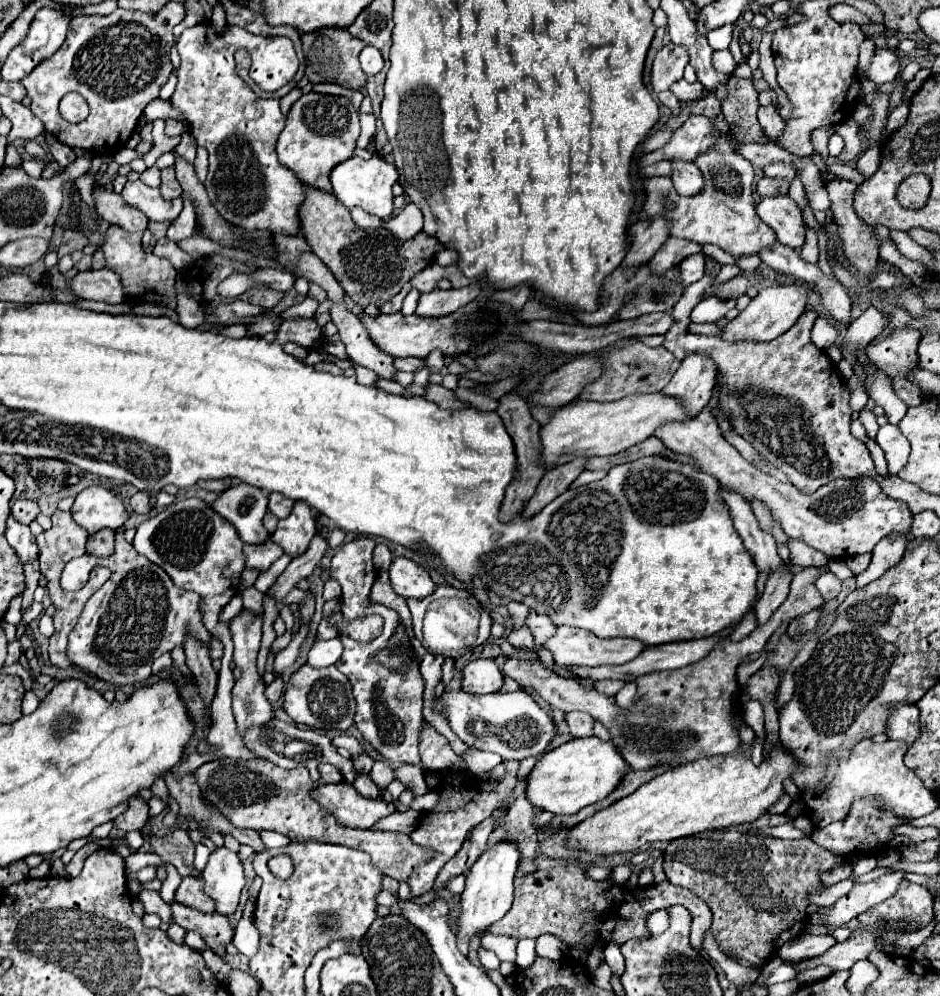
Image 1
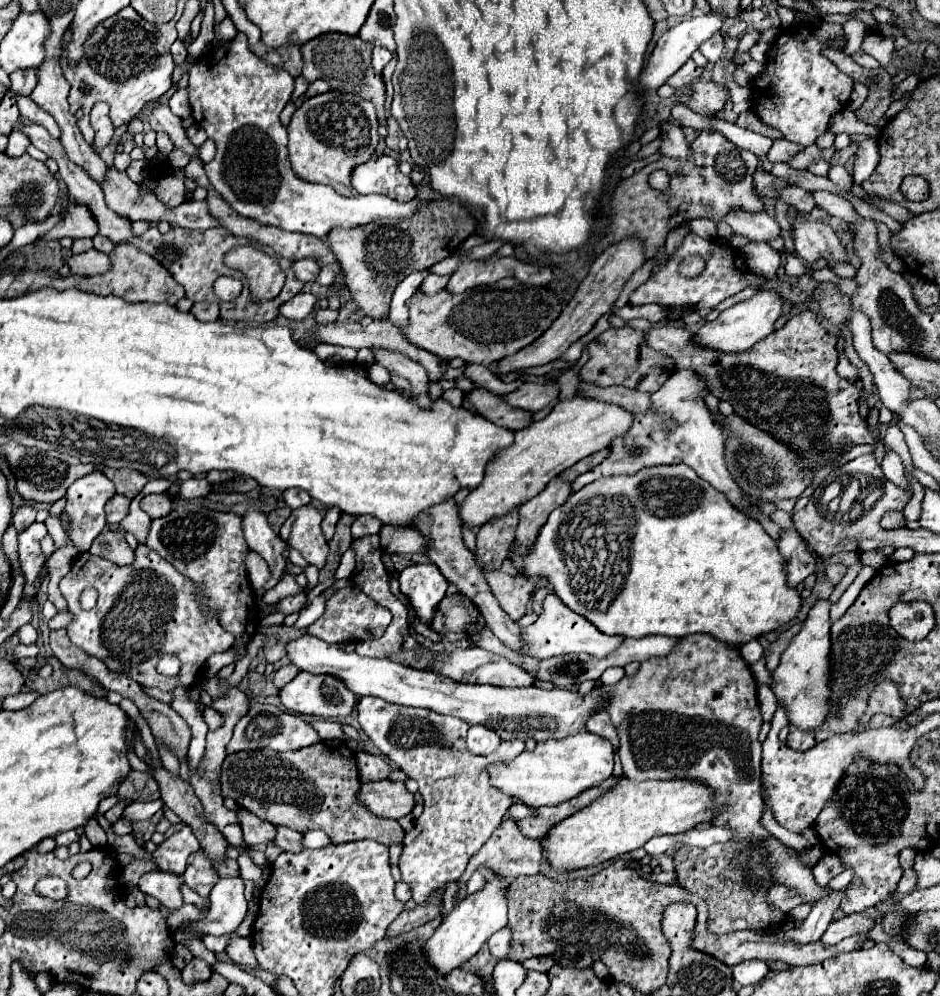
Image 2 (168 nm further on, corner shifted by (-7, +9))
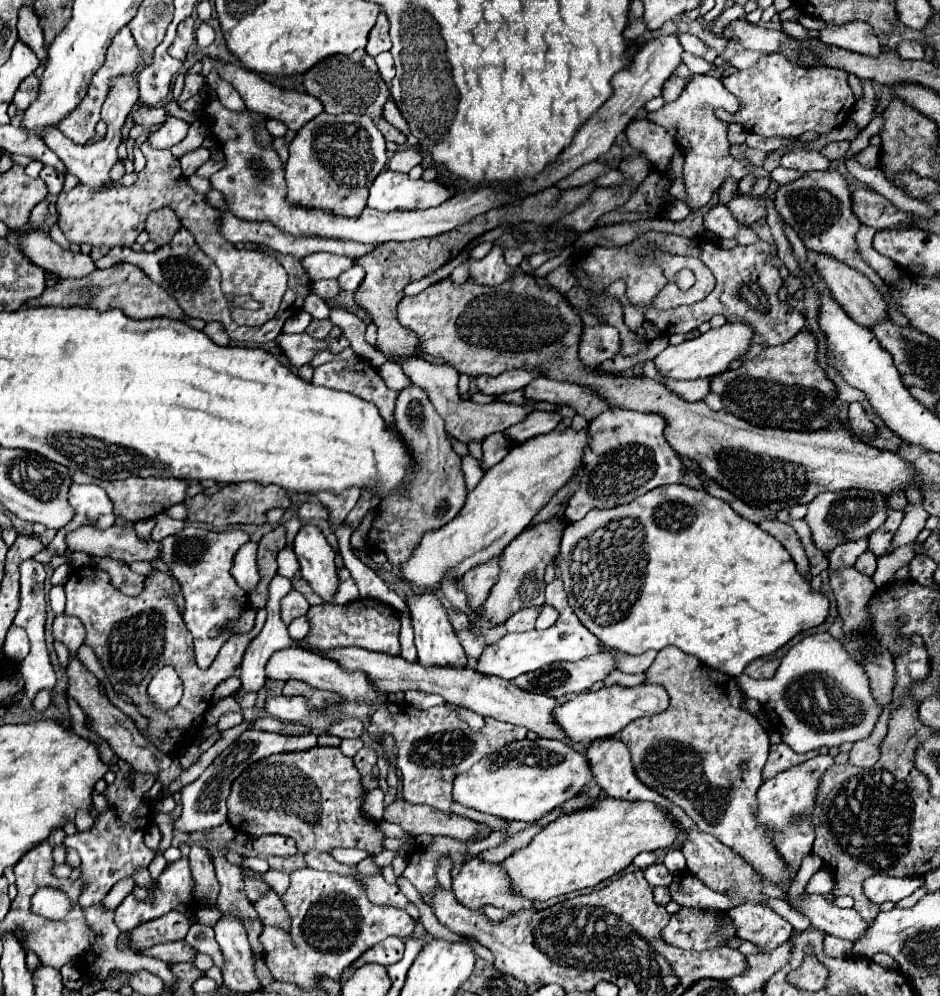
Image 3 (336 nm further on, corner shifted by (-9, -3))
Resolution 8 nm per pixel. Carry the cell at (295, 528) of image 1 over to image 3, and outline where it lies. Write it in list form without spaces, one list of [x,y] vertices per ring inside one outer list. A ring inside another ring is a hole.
[[[313,525],[301,527],[293,541],[293,549],[299,559],[303,579],[307,579],[311,589],[325,603],[333,603],[339,587],[339,577],[333,561],[335,553],[323,533]]]

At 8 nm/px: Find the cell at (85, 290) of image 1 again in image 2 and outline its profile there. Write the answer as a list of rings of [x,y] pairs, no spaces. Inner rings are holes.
[[[95,249],[81,253],[81,255],[73,255],[67,265],[71,267],[71,273],[75,275],[85,275],[85,277],[93,277],[93,275],[101,275],[107,273],[111,269],[111,261],[109,255],[99,253]]]

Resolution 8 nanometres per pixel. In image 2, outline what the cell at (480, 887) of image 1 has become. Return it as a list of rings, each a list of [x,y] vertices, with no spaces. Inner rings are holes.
[[[491,873],[485,879],[483,889],[461,899],[455,905],[455,909],[447,917],[443,917],[443,921],[435,929],[433,937],[425,943],[425,953],[429,955],[429,961],[437,967],[437,971],[449,973],[451,969],[469,961],[495,931],[499,931],[501,927],[507,925],[507,893],[505,891],[507,891],[505,879],[499,873],[495,873],[495,875]]]

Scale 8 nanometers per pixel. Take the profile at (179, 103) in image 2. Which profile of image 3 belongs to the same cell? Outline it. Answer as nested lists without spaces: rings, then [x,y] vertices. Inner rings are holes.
[[[187,73],[187,77],[185,77],[185,87],[183,87],[183,93],[179,95],[177,103],[183,103],[183,101],[187,101],[189,97],[197,95],[203,85],[205,85],[205,79],[203,79],[201,75],[197,75],[197,73]]]

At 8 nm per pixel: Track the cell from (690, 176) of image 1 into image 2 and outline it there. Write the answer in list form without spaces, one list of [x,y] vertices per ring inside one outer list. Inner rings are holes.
[[[663,123],[661,125],[663,131],[663,143],[661,143],[661,155],[665,157],[673,157],[679,161],[689,161],[691,157],[691,147],[681,131],[681,127],[673,125],[673,123]]]

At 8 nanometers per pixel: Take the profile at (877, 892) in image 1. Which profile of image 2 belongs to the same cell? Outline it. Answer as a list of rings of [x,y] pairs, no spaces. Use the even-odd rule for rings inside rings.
[[[849,887],[845,889],[837,889],[837,891],[829,891],[825,895],[825,899],[821,899],[819,903],[813,905],[809,917],[801,923],[801,927],[797,929],[789,929],[785,935],[789,935],[797,945],[805,945],[811,941],[819,941],[819,937],[823,935],[823,931],[829,927],[829,923],[833,921],[843,895],[847,893]]]

